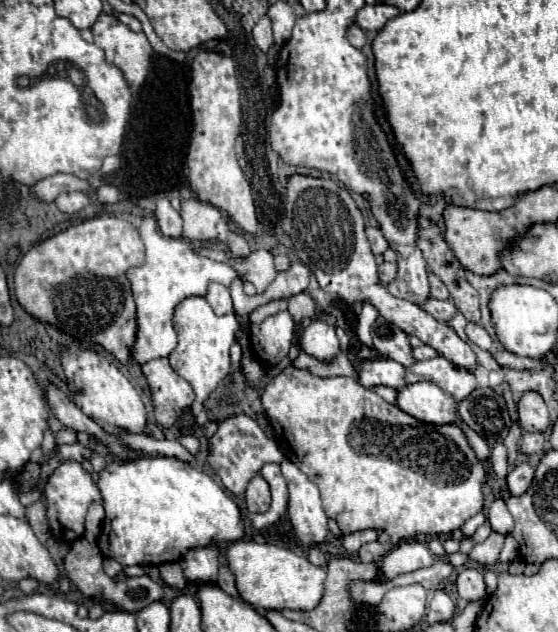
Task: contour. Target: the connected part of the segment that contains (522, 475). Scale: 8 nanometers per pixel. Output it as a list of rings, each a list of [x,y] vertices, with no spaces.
[[[528,463],[516,465],[506,477],[510,493],[512,495],[524,495],[526,489],[530,487],[530,483],[532,483],[532,477],[534,477],[534,467],[532,465],[528,465]]]

